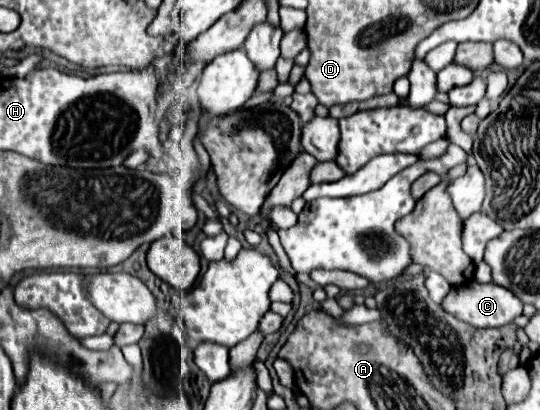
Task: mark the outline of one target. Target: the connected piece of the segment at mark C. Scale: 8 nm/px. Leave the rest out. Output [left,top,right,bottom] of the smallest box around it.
[442,281,524,327]

